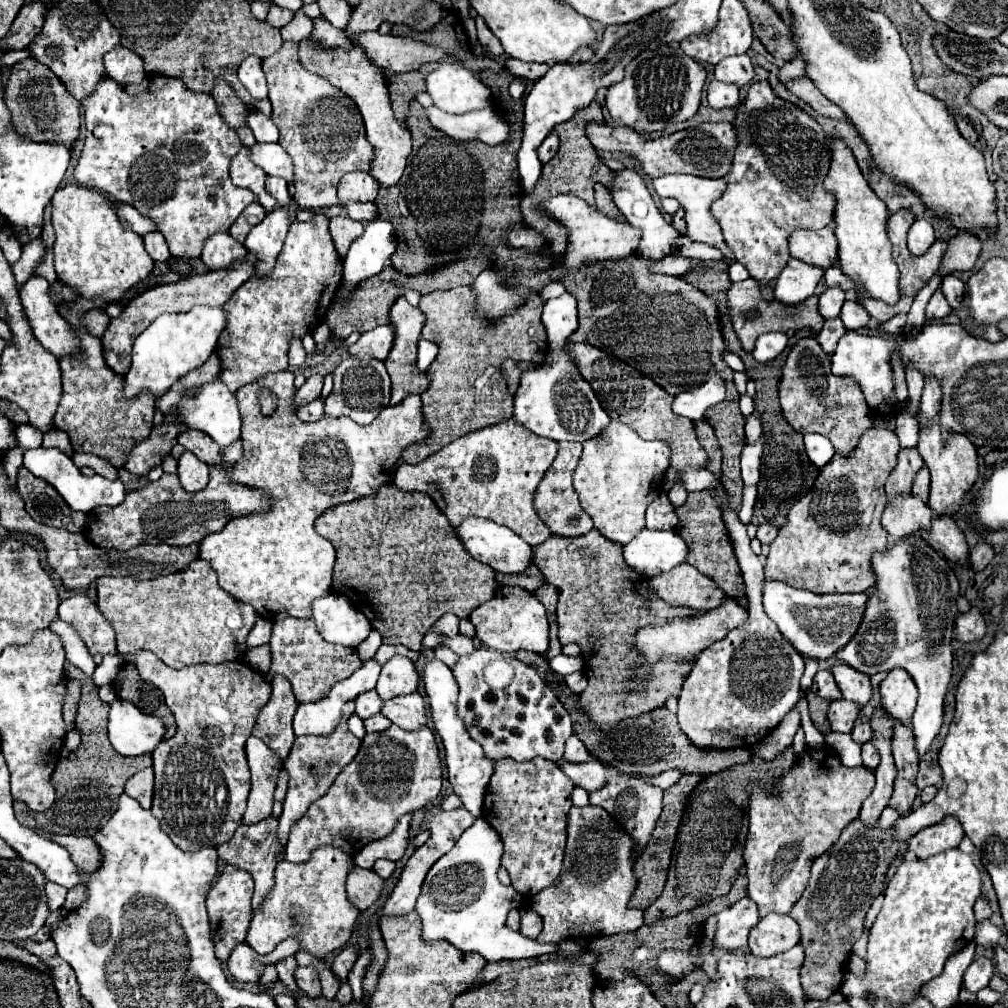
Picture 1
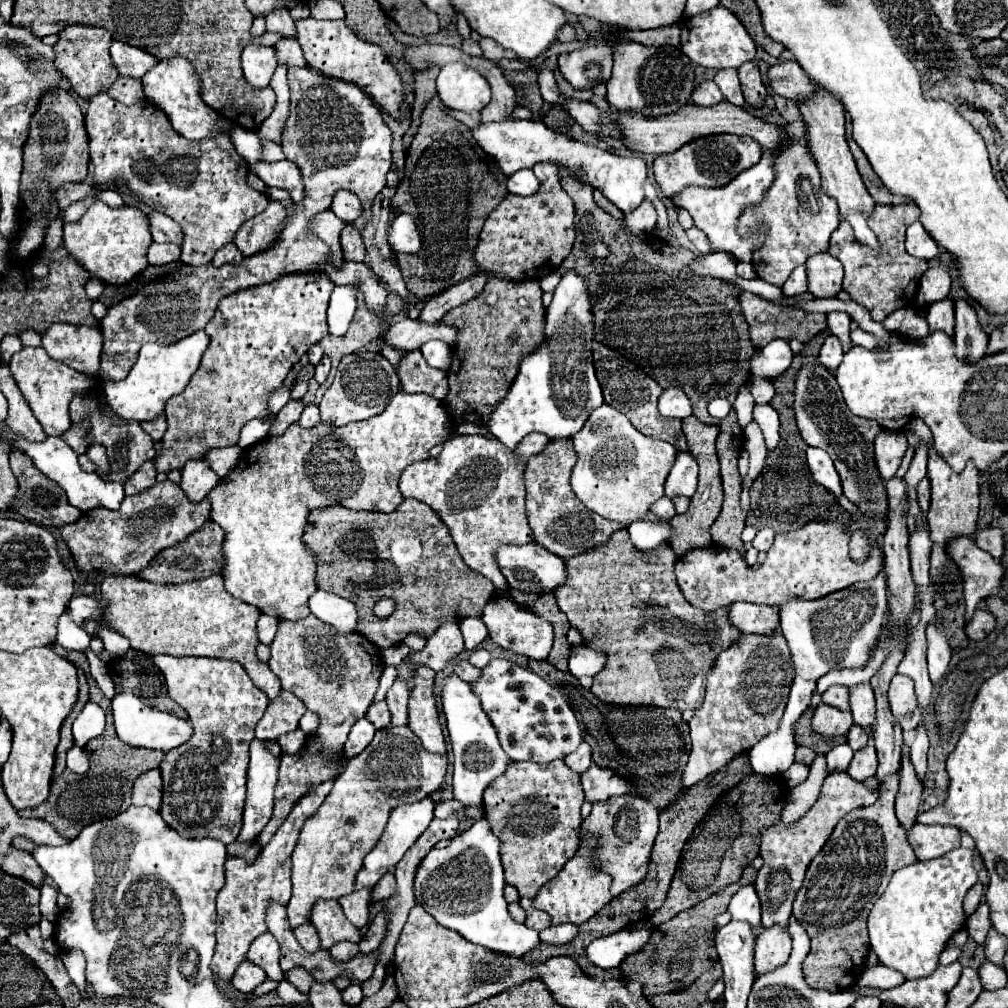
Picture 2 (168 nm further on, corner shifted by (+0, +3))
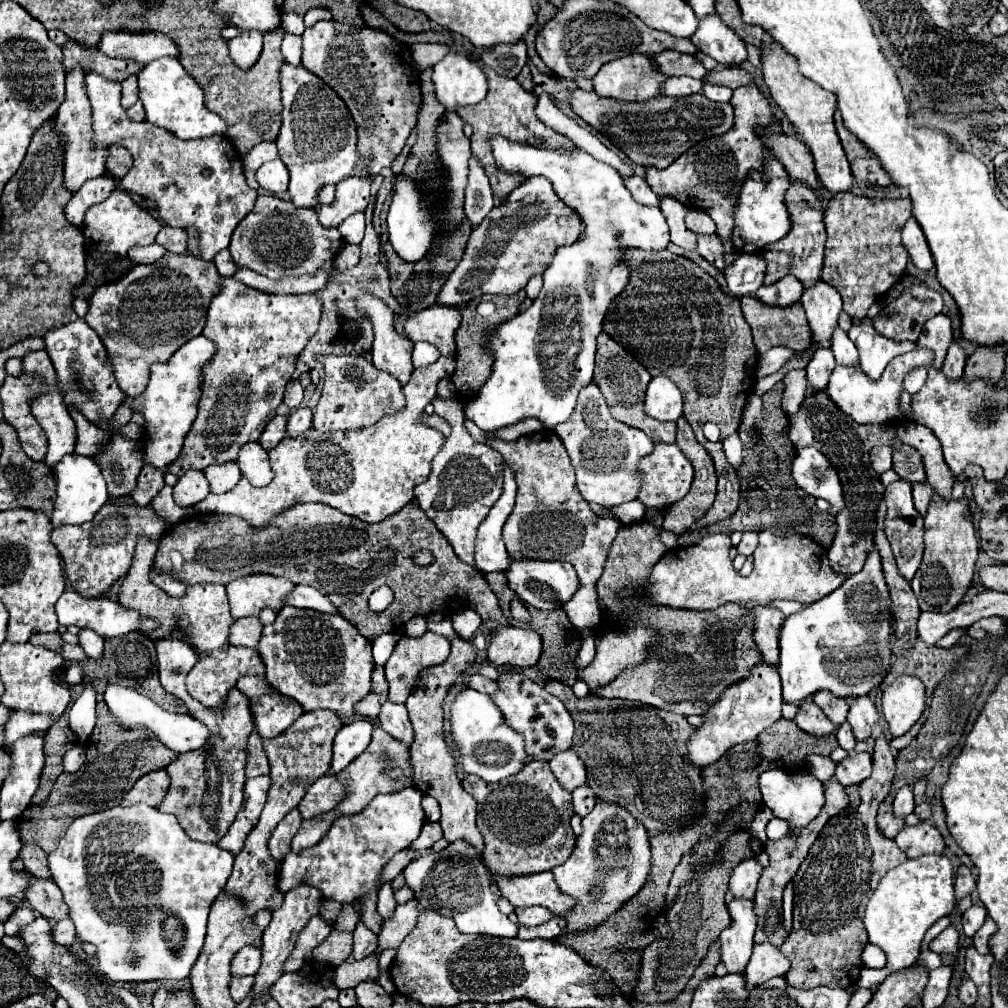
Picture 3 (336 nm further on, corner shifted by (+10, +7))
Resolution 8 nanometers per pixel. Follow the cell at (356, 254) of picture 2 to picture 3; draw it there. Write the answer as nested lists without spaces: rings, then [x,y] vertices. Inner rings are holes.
[[[344,244],[344,248],[338,252],[336,256],[336,270],[338,272],[346,272],[350,268],[354,268],[360,260],[360,248],[354,246],[354,244]]]

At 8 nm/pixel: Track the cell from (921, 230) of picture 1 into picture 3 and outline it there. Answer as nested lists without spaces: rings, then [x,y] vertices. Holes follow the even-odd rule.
[[[910,218],[906,222],[906,226],[902,230],[902,240],[904,240],[904,246],[906,246],[916,268],[920,268],[920,270],[934,268],[934,258],[930,254],[928,240],[926,240],[924,232],[920,232],[920,226],[916,224],[916,220]]]

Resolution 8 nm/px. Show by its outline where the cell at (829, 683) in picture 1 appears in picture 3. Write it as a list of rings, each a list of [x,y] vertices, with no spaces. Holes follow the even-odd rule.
[[[816,692],[814,694],[814,704],[836,724],[840,726],[842,722],[846,722],[848,716],[848,702],[844,698],[836,698],[830,692]]]

